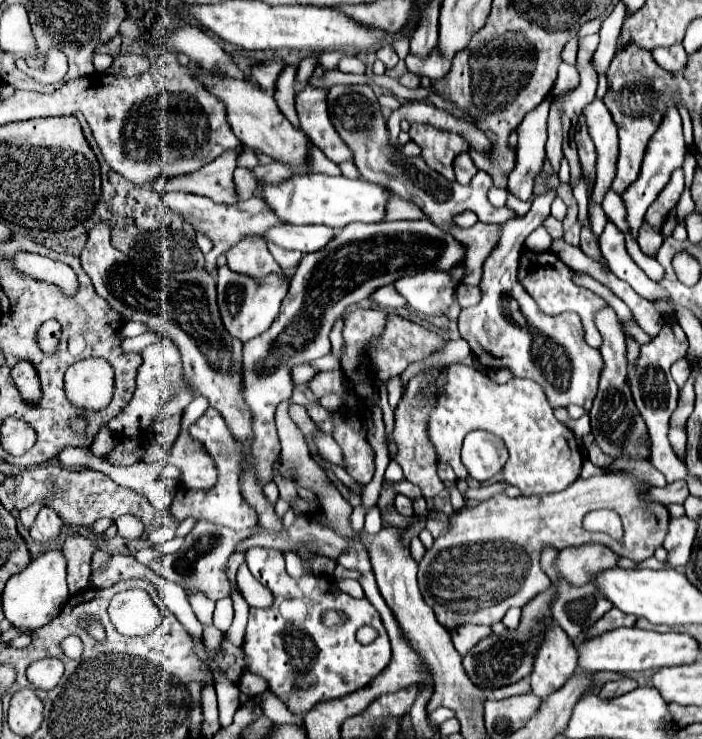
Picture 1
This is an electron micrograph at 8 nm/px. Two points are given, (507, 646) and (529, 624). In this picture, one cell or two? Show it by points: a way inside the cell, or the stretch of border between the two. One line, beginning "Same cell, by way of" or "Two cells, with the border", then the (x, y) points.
Same cell, by way of (518, 636)

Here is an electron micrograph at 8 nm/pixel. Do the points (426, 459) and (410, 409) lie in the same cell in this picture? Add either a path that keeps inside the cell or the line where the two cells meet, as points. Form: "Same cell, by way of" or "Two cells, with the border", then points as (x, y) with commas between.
Same cell, by way of (418, 428)

